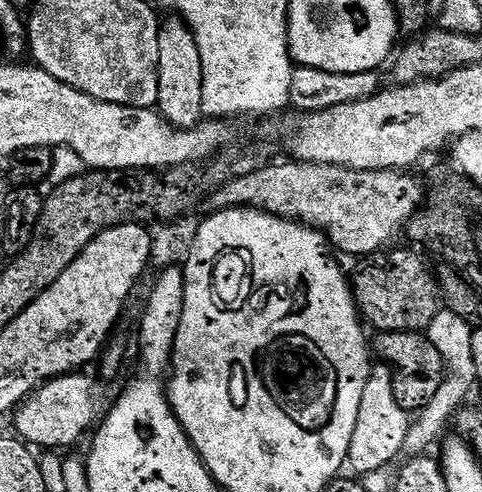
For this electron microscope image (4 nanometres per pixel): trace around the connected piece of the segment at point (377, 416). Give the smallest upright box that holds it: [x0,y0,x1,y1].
[347,362,410,472]

